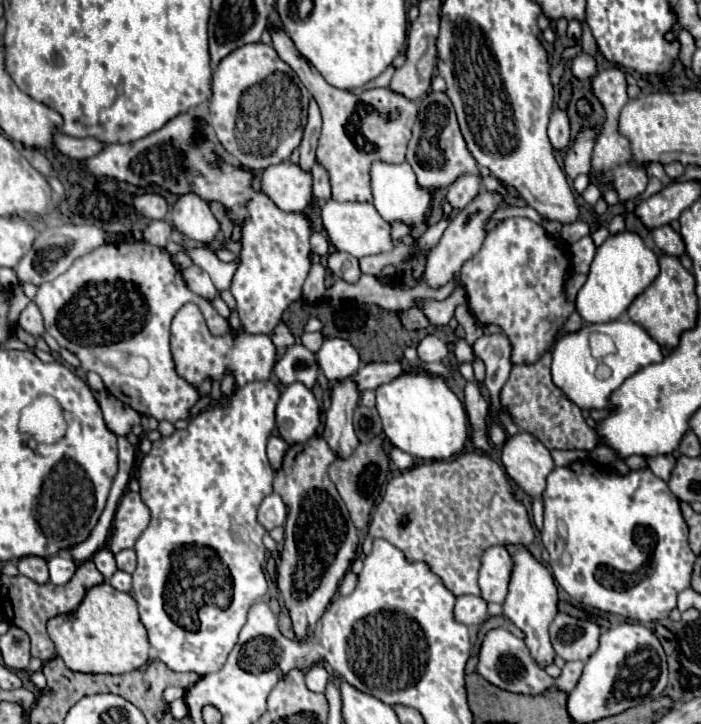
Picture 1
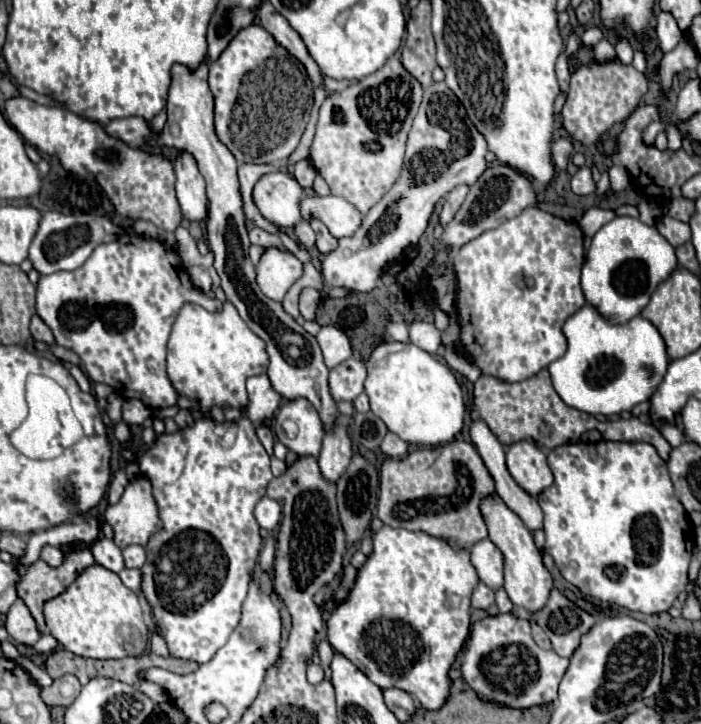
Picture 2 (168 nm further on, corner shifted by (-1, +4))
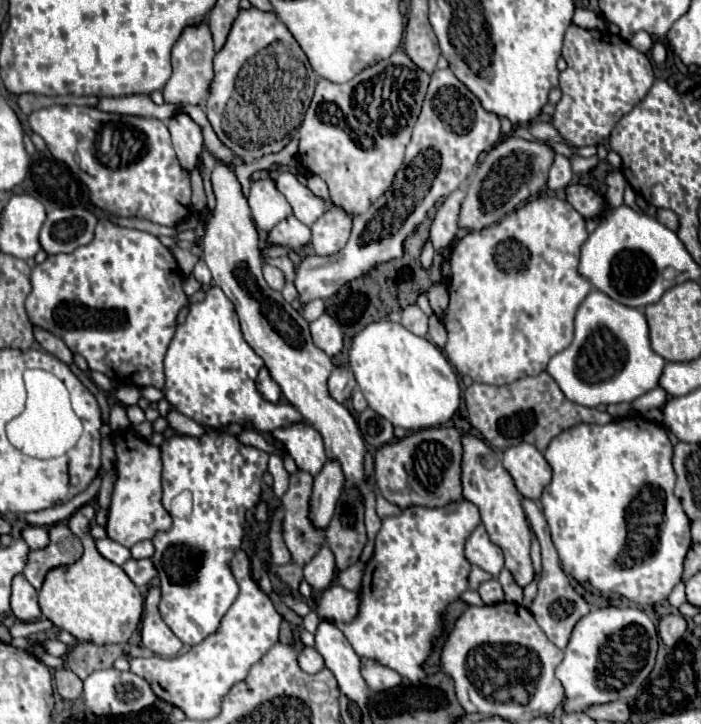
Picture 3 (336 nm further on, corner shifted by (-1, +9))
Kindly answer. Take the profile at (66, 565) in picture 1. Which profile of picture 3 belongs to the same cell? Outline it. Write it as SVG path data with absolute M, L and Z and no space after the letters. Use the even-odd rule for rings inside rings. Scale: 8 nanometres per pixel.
M30 525L30 527L22 529L22 539L26 541L26 545L30 549L42 549L48 543L48 531L46 531L46 527Z

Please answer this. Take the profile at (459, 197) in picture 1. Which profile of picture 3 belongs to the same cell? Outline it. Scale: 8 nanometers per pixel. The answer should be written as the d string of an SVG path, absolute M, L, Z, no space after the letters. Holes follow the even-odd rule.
M458 189L450 193L446 201L440 205L430 227L430 241L434 245L434 251L442 251L452 243L458 231L458 213L460 213L462 201L464 201L464 191Z

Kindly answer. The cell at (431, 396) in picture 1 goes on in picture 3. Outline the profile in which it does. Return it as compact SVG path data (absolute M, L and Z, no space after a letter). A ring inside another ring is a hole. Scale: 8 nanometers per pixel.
M386 319L386 321L376 321L376 323L366 325L360 333L354 335L348 361L354 373L354 379L360 391L364 393L368 405L374 411L378 411L378 415L388 419L394 427L402 427L410 431L438 427L450 421L452 415L458 411L460 387L458 387L458 379L456 379L452 365L448 363L444 353L434 343L430 343L426 337L418 337L406 331L406 327L402 327L400 323Z

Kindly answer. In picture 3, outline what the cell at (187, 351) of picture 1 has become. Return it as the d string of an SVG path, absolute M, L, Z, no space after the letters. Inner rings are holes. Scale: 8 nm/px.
M210 287L206 291L206 297L202 303L192 303L188 309L188 317L182 325L176 325L176 333L168 345L166 357L164 357L164 397L172 405L172 409L180 411L182 415L194 419L196 423L208 427L208 429L222 429L230 423L250 425L260 433L270 433L280 427L290 427L294 423L306 423L306 419L300 415L298 409L292 405L276 405L268 403L256 389L256 377L260 367L264 365L262 357L256 355L256 351L244 341L238 315L234 311L234 305L230 299L222 293L220 287Z

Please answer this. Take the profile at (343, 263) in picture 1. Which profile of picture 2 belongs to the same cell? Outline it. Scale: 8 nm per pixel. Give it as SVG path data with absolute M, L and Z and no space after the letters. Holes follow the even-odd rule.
M434 82L424 90L424 100L408 134L404 168L396 184L370 208L362 228L352 238L342 238L338 248L322 260L322 276L328 286L342 286L354 292L370 292L380 270L396 260L406 248L418 244L428 226L428 218L440 198L458 184L472 186L486 170L486 140L470 124L466 110L444 82Z

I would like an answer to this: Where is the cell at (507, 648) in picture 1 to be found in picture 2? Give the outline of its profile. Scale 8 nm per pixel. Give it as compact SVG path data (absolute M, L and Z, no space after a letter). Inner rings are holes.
M498 614L476 622L462 652L462 678L484 700L496 700L510 708L552 704L558 698L558 686L568 666L568 658L558 656L554 650L540 650L530 636L528 622L512 614Z

